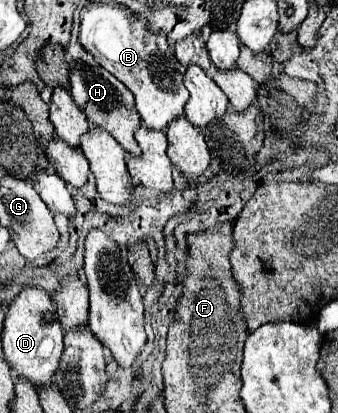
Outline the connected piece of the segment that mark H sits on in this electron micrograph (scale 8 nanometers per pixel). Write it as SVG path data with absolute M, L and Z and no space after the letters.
M74 63L70 67L70 93L74 103L86 113L86 119L92 127L100 127L108 131L128 153L142 155L134 131L140 127L140 117L134 111L134 97L132 93L106 69L100 65L88 65L88 63Z

